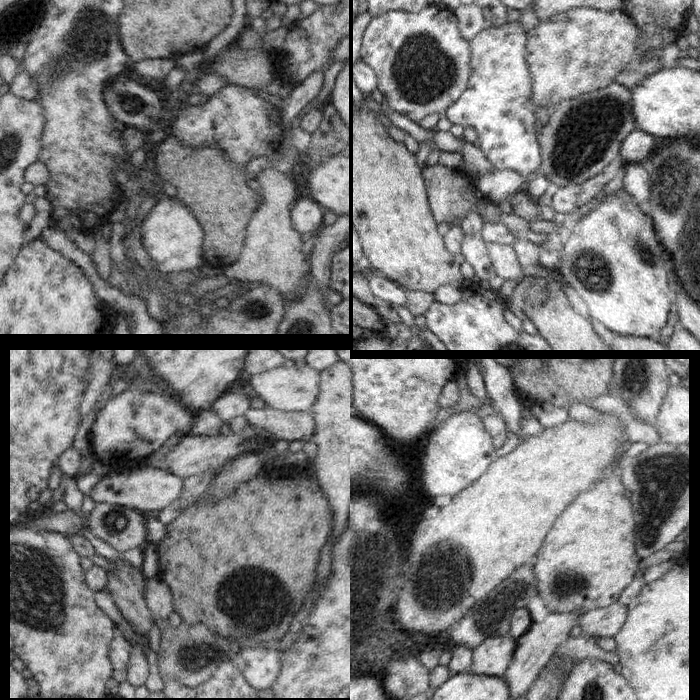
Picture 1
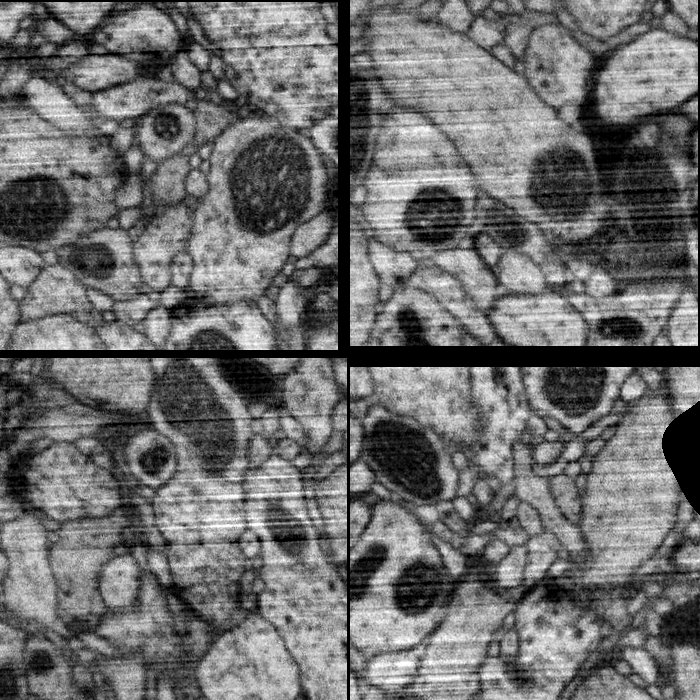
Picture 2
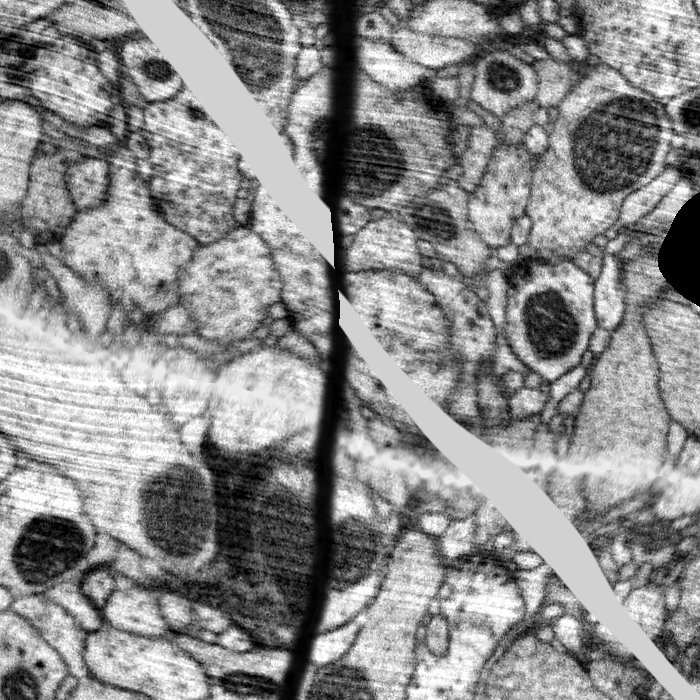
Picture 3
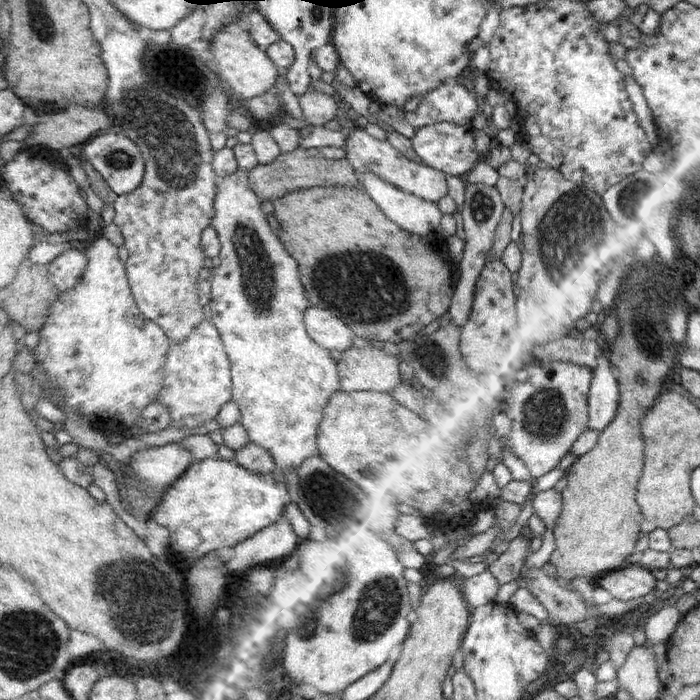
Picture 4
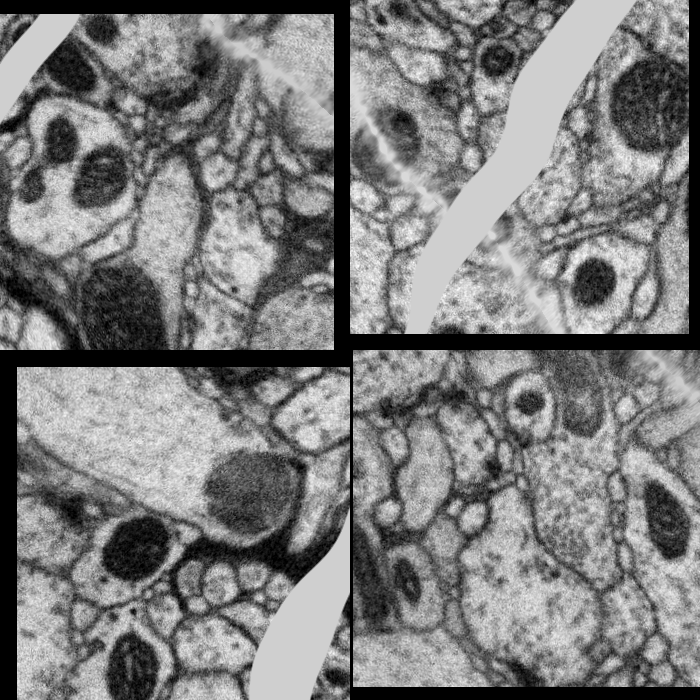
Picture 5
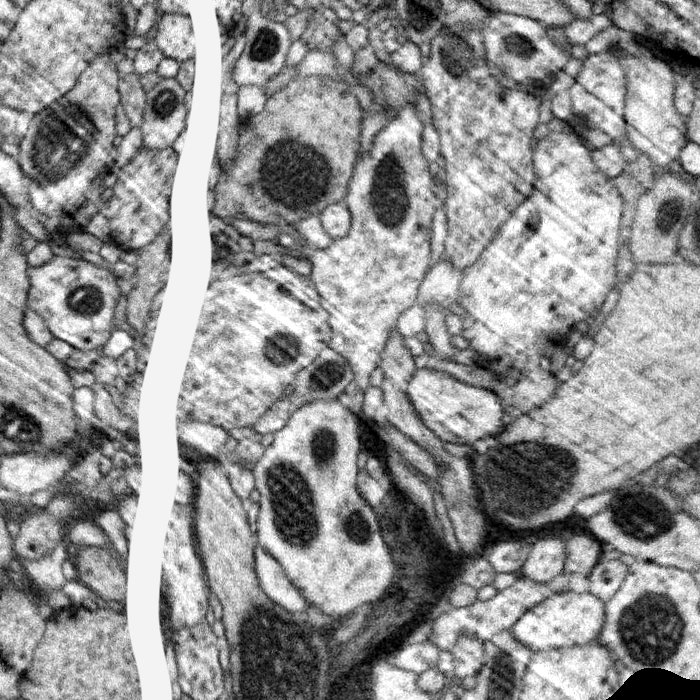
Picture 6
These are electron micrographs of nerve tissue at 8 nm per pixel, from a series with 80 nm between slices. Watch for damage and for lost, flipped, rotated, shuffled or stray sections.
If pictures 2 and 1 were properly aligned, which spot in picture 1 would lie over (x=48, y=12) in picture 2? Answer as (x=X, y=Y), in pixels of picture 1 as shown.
(x=235, y=387)

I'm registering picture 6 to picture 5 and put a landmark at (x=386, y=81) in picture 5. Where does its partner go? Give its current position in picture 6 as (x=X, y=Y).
(x=283, y=111)

